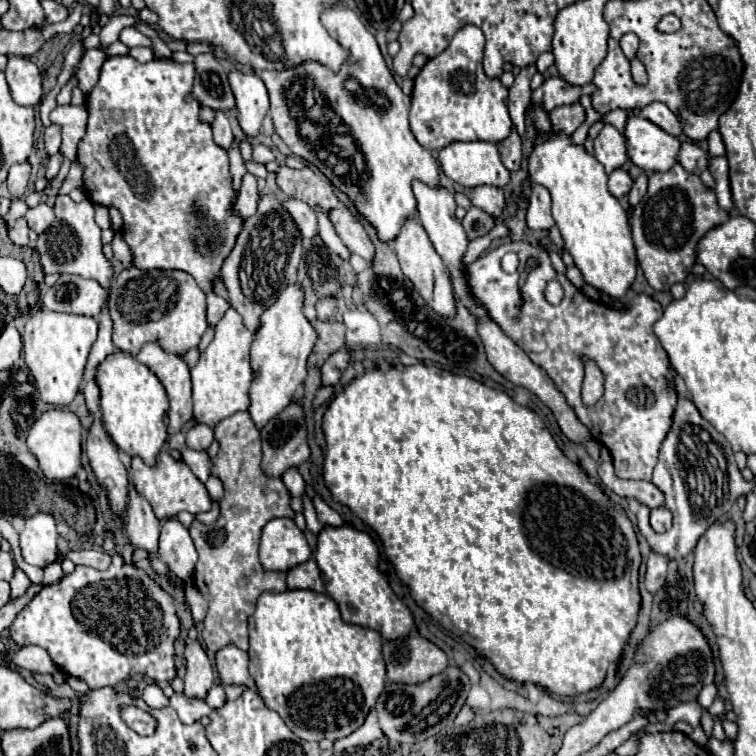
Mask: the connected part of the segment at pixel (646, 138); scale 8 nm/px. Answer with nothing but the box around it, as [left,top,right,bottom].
[626,118,680,172]

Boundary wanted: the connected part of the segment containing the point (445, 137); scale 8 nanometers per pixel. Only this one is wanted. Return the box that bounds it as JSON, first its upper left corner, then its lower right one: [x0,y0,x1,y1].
[410,26,512,150]

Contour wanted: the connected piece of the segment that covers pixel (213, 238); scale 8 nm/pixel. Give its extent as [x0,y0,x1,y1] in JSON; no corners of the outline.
[78,56,242,292]

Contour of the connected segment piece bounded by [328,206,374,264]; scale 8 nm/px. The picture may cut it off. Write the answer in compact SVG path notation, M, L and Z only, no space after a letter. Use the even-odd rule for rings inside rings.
M338 206L334 210L328 210L328 220L332 222L336 234L340 236L340 240L344 242L344 246L354 252L360 254L368 264L374 258L374 246L368 240L362 224L350 214L350 210L346 206Z

